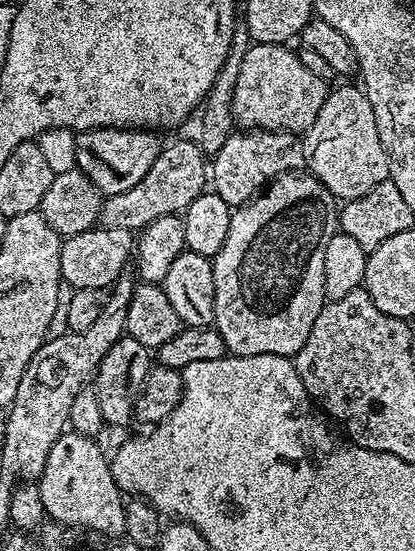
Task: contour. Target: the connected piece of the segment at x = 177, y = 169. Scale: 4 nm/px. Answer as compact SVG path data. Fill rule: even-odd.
M194 139L175 140L171 145L160 147L157 162L149 166L149 174L133 186L133 190L125 190L121 194L113 194L103 201L103 209L99 215L99 224L105 228L119 228L123 232L134 233L136 230L148 228L157 218L178 216L187 211L187 207L205 191L209 184L209 160Z

